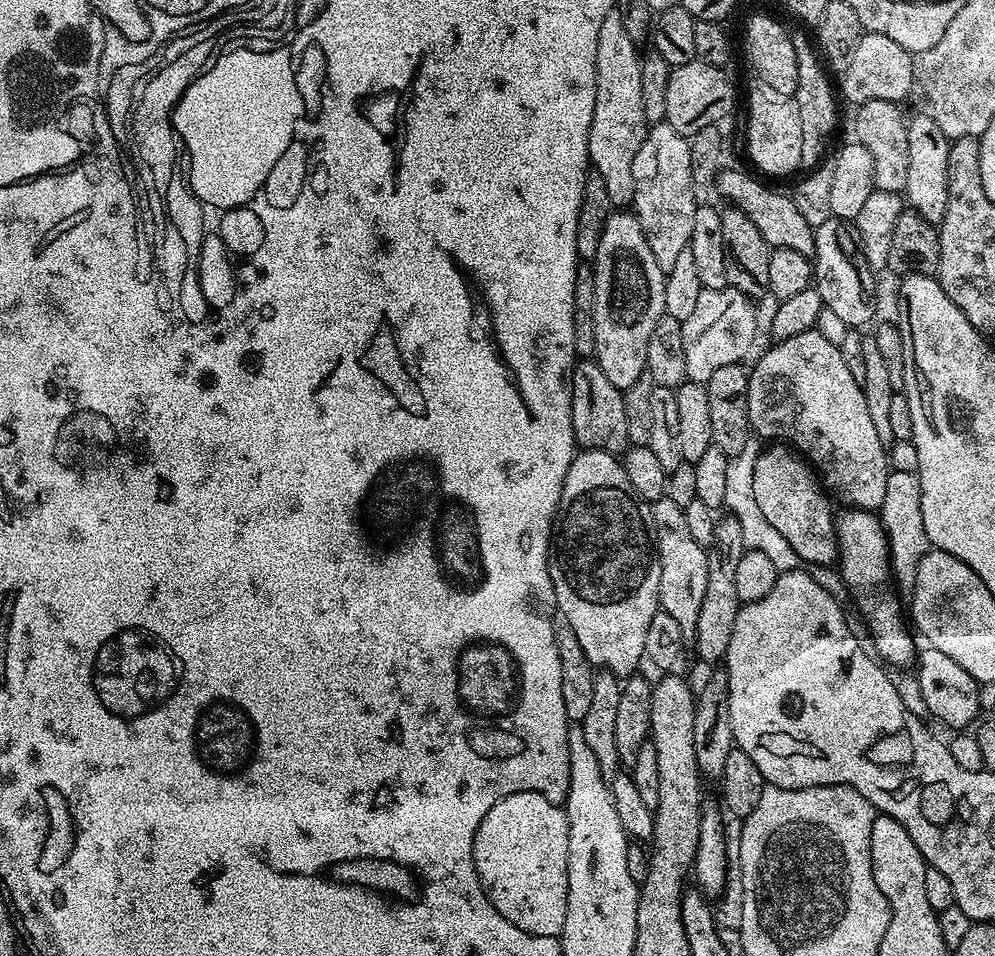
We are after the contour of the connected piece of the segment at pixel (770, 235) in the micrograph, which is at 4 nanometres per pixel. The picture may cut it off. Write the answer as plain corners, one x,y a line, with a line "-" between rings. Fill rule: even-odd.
721,171
716,178
715,191
717,193
720,191
728,199
727,203
731,207
740,208
742,214
746,214
746,218
750,218
750,222
754,222
754,226
758,226
762,238
766,238
766,242
772,248
798,250
798,254
811,257
816,250
816,233
810,226
810,222
806,222
806,218
802,218
798,206
794,206
791,195
784,193
783,196
782,193
767,188
763,184
763,182
765,183
763,179
752,176
747,176
744,172

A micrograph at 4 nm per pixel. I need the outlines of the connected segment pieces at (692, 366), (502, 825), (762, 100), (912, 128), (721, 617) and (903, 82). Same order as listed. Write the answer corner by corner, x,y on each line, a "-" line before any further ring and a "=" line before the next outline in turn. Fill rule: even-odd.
731,286
722,290
701,288
690,318
682,321
682,346
686,349
689,380
707,384
722,366
739,364
756,340
756,308
753,297
=
536,791
504,796
483,816
472,846
472,862
484,896
502,918
535,936
559,937
566,916
570,826
567,811
555,803
559,804
=
757,83
755,87
748,92
748,156
756,163
757,173
765,172
760,173
765,177
788,176
797,171
802,162
802,121
798,118
798,102
795,96
778,94
774,86
=
927,114
908,120
906,142
910,149
910,162
906,169
906,186
902,193
907,207
916,212
926,222
939,226
946,218
948,201
948,163
950,162
950,141
938,127
938,122
=
731,514
721,515
714,526
714,542
706,550
708,554
708,569
706,570
706,594
702,594
702,610
698,610
698,622
696,623
696,638
694,647
696,652
712,664
715,660
723,661
728,655
730,646
730,634
734,634
734,618
738,618
738,610
741,602
738,598
736,587
737,565
741,561
746,547
742,536
741,522
=
865,31
861,35
858,46
854,46
854,54
847,64
843,65
844,72
838,76
838,92
852,103
859,106
866,102
894,102
900,104
914,92
914,81
918,76
918,68
914,63
913,53
908,52
894,38
886,38
886,34

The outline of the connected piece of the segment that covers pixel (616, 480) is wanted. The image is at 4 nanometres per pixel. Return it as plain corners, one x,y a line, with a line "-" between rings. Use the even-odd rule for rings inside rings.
580,450
572,457
572,465
566,474
566,482
562,486
560,505
556,508
556,518
550,541
548,554
548,573
554,586
556,607
559,615
564,615
563,623
570,630
574,630
574,638
578,638
578,646
582,646
582,654
586,654
588,661
597,669
611,672
617,678
627,678
637,671
640,662
645,659
644,647
646,646
646,630
650,627
651,619
660,608
660,555
656,549
656,531
652,517
652,505
643,500
630,486
630,478
626,478
623,463
613,453
602,450

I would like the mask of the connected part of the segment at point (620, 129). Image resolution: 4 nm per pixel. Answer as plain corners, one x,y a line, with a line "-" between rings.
617,10
606,14
602,30
598,30
596,101
588,135
588,159
595,175
604,179
610,202
620,210
627,209
634,198
634,154
638,154
650,127
642,110
642,56
636,49
638,44
626,32
622,15

